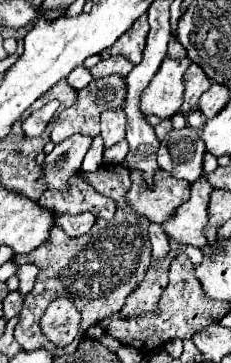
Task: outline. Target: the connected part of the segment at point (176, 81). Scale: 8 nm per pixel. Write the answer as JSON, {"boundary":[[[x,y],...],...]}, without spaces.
{"boundary":[[[168,59],[162,61],[158,73],[152,77],[150,85],[140,95],[140,111],[144,115],[156,115],[160,119],[168,119],[180,111],[184,97],[182,75],[192,61],[184,59]]]}

